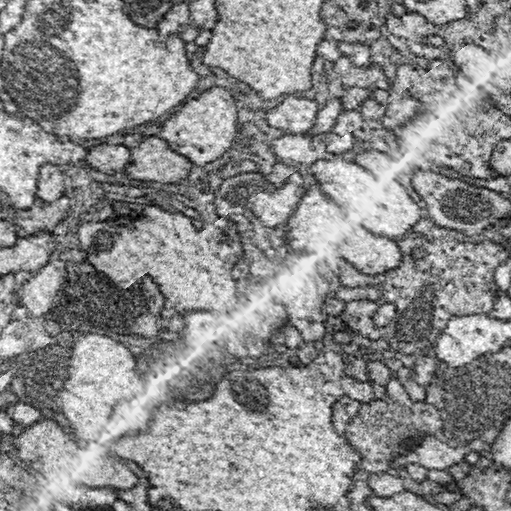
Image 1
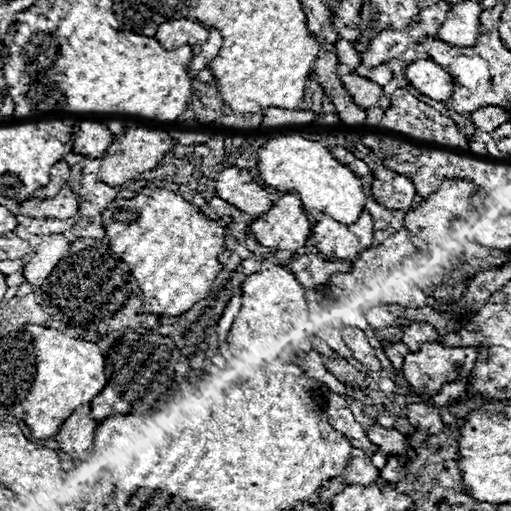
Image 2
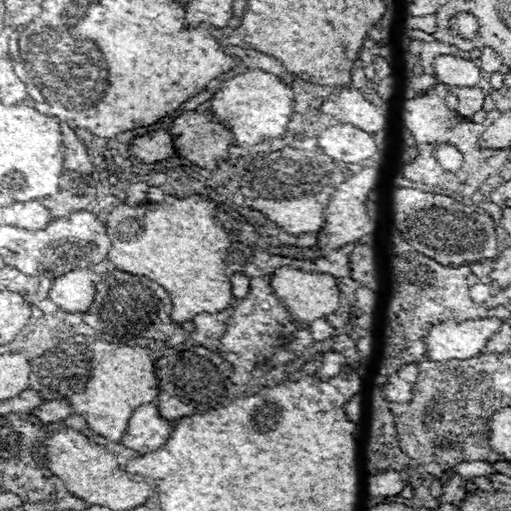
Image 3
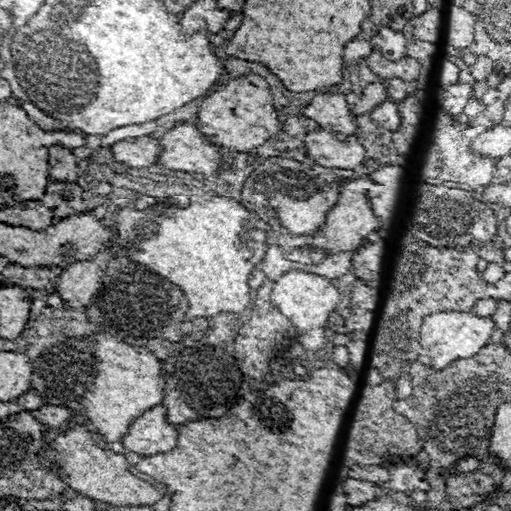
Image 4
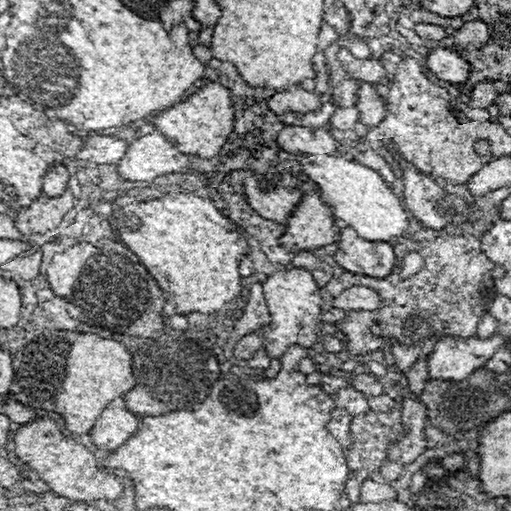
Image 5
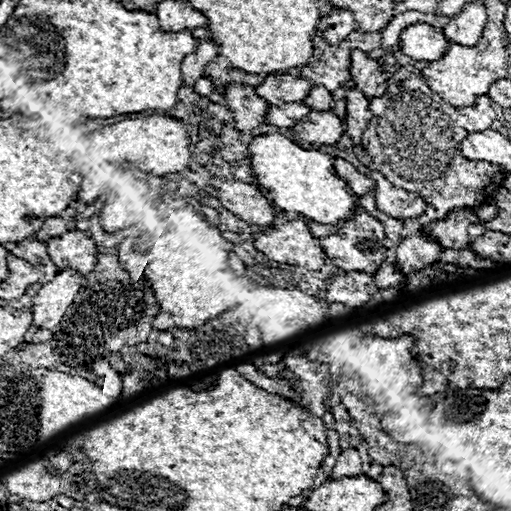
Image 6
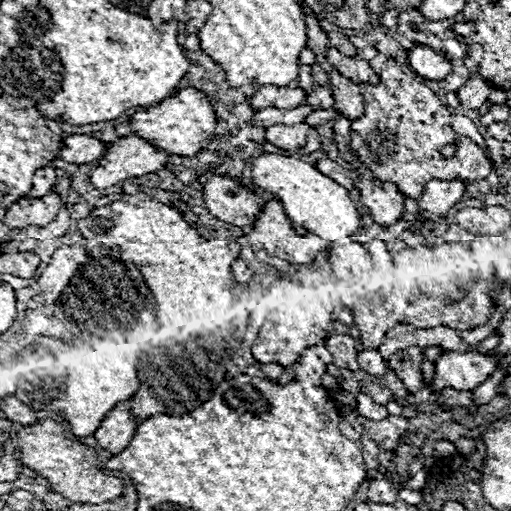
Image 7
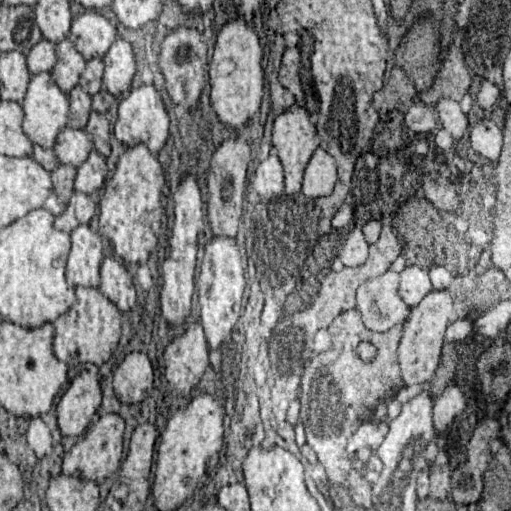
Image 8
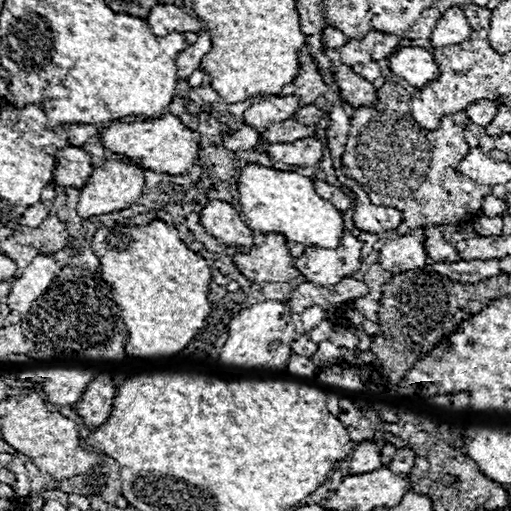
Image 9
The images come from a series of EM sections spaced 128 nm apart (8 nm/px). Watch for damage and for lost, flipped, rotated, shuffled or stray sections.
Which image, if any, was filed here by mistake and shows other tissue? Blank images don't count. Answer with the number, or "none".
8

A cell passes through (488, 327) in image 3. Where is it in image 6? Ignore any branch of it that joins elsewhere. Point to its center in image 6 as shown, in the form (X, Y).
(392, 364)

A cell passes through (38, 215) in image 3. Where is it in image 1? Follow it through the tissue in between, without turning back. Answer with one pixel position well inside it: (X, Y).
(0, 233)

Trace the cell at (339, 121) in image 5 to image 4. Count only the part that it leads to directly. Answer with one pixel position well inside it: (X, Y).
(387, 116)

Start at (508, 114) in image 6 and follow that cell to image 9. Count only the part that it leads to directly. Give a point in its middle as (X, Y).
(507, 121)

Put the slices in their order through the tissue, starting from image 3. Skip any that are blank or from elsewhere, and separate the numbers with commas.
3, 4, 1, 5, 7, 2, 9, 6

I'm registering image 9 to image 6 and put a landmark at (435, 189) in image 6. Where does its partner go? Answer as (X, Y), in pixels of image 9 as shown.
(411, 206)

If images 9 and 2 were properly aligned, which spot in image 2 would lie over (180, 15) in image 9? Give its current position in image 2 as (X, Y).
(188, 28)

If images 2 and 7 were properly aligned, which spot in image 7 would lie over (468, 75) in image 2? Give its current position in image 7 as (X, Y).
(455, 55)

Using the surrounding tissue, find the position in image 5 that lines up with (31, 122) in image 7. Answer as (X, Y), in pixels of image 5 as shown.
(42, 125)

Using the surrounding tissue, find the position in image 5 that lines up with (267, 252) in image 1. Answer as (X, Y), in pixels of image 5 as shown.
(271, 250)

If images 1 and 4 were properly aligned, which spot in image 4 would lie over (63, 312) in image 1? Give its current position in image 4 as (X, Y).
(101, 299)

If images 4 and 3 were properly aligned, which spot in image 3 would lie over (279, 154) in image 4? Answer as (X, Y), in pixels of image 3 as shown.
(286, 148)

